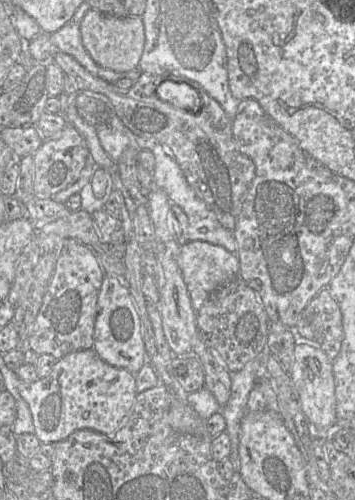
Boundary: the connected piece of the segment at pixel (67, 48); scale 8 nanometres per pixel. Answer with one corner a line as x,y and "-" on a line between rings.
72,21
49,36
51,42
60,52
72,56
90,73
109,83
114,83
116,80
124,77
135,82
142,73
140,69
130,72
119,72
96,63
83,45
79,24

